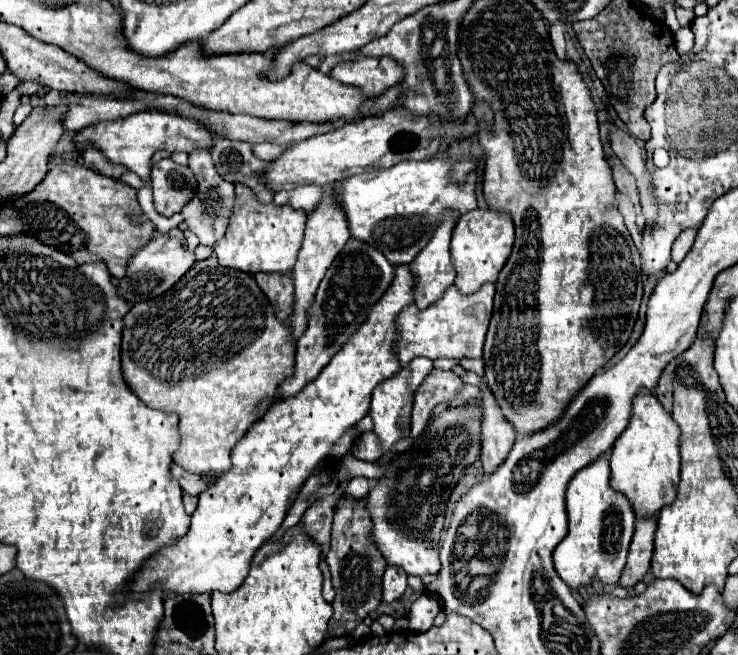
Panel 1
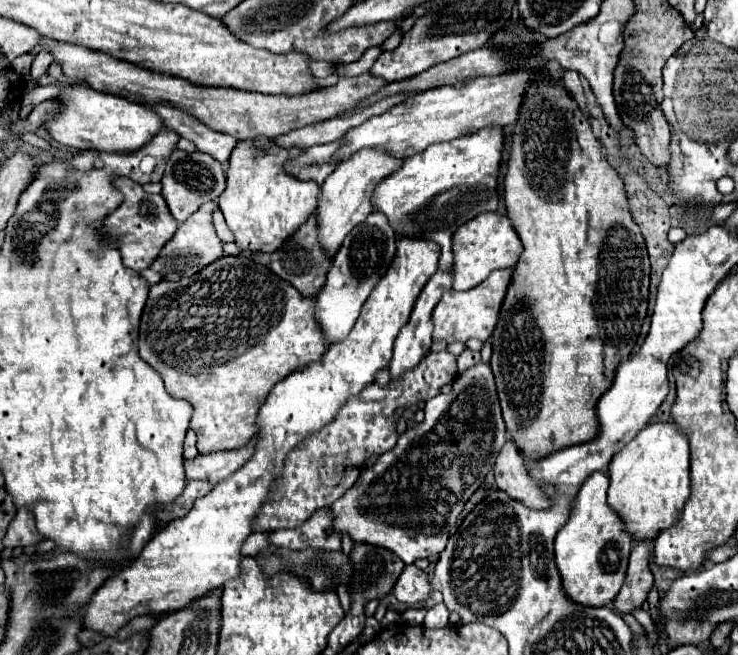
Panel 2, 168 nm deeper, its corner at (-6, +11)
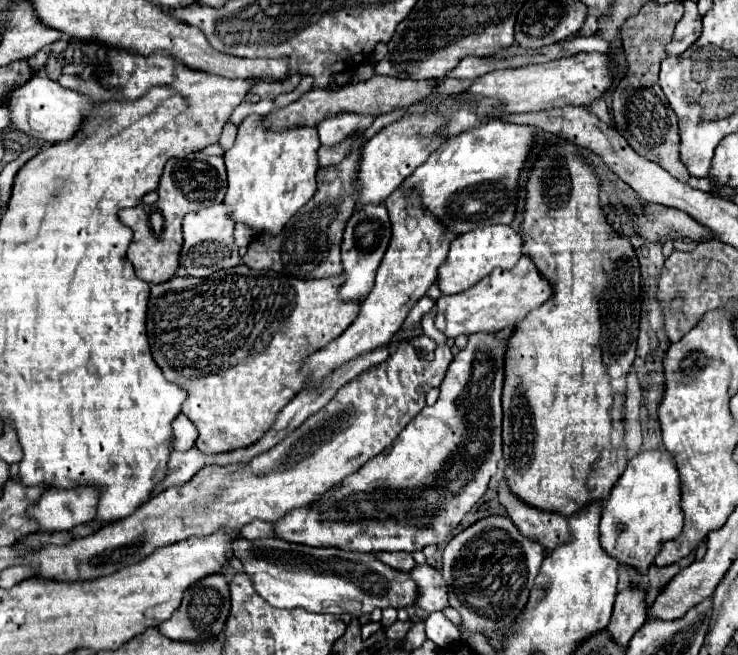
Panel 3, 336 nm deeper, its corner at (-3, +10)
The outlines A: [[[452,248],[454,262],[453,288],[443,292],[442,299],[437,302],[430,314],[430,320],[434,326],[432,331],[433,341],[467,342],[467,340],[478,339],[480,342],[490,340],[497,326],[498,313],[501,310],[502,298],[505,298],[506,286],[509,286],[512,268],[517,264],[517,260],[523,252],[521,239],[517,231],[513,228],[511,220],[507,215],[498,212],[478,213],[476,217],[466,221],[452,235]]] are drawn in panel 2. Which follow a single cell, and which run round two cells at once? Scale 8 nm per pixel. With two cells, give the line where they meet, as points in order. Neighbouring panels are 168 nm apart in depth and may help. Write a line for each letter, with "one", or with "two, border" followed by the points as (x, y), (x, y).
A: two, border (511, 268), (493, 270), (482, 281), (466, 290), (452, 289)

